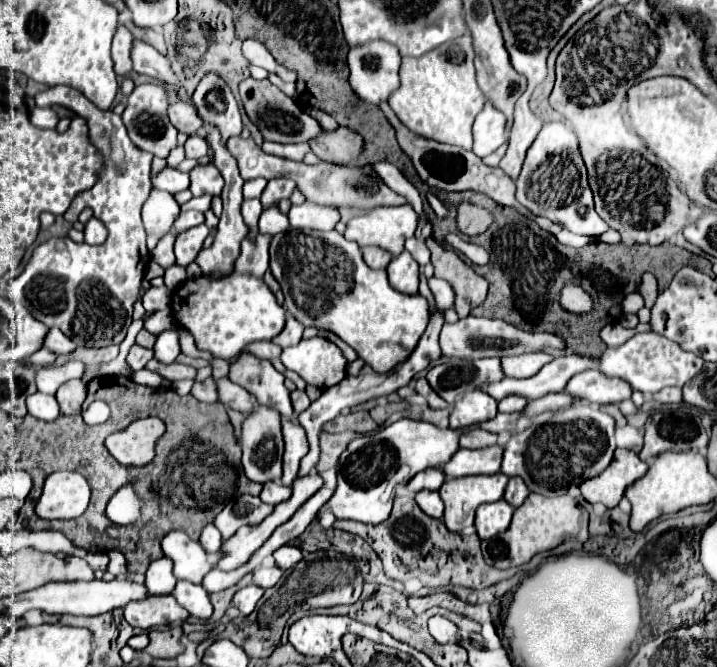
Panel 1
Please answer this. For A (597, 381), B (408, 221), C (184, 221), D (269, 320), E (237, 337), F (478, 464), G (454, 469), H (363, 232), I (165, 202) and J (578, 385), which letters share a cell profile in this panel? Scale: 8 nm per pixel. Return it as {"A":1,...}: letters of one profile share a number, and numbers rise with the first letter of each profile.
{"A":1,"B":2,"C":3,"D":4,"E":4,"F":5,"G":5,"H":2,"I":6,"J":1}

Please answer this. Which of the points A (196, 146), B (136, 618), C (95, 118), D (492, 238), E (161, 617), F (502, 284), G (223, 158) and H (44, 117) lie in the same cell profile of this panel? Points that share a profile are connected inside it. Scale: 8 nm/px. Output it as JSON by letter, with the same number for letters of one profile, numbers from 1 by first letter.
{"A":1,"B":2,"C":3,"D":4,"E":2,"F":4,"G":5,"H":6}

